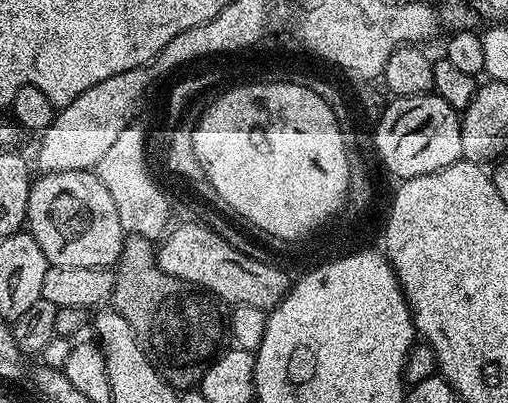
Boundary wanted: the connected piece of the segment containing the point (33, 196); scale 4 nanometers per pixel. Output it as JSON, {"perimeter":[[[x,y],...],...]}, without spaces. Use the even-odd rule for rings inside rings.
{"perimeter":[[[93,170],[39,174],[30,184],[26,222],[52,267],[113,268],[122,256],[124,232],[116,204]]]}

